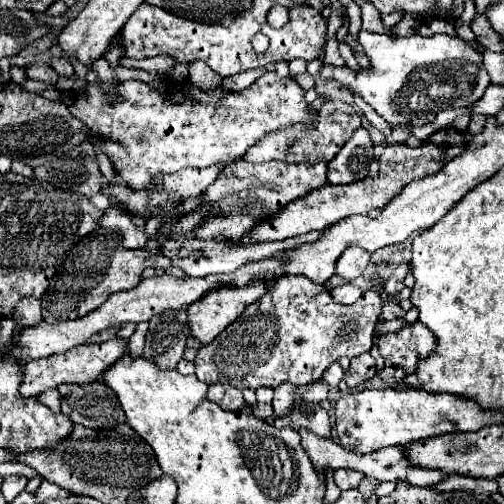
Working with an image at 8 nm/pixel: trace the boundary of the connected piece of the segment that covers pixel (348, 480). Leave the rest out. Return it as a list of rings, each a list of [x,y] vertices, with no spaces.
[[[336,469],[334,471],[334,481],[342,491],[348,489],[356,489],[360,485],[360,481],[364,479],[364,475],[360,471],[352,471],[352,469]]]

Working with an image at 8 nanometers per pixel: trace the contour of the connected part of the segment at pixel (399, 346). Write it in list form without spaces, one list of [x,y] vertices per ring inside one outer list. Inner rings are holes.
[[[414,321],[400,331],[384,333],[378,339],[380,355],[384,357],[384,369],[380,377],[392,389],[408,389],[402,379],[416,371],[416,365],[434,351],[434,335],[428,327]]]

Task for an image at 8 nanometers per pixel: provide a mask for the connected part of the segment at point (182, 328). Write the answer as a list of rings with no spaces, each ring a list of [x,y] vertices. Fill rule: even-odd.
[[[188,307],[186,311],[166,311],[166,315],[154,315],[154,319],[150,319],[142,355],[146,359],[152,357],[162,369],[174,369],[184,355],[188,337]]]

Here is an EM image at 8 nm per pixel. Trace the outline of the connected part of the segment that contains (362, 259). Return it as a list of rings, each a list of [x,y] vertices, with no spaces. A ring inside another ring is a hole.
[[[348,247],[336,263],[336,275],[352,281],[352,279],[362,275],[362,271],[368,263],[370,263],[370,253],[368,251],[362,251],[360,247]]]

